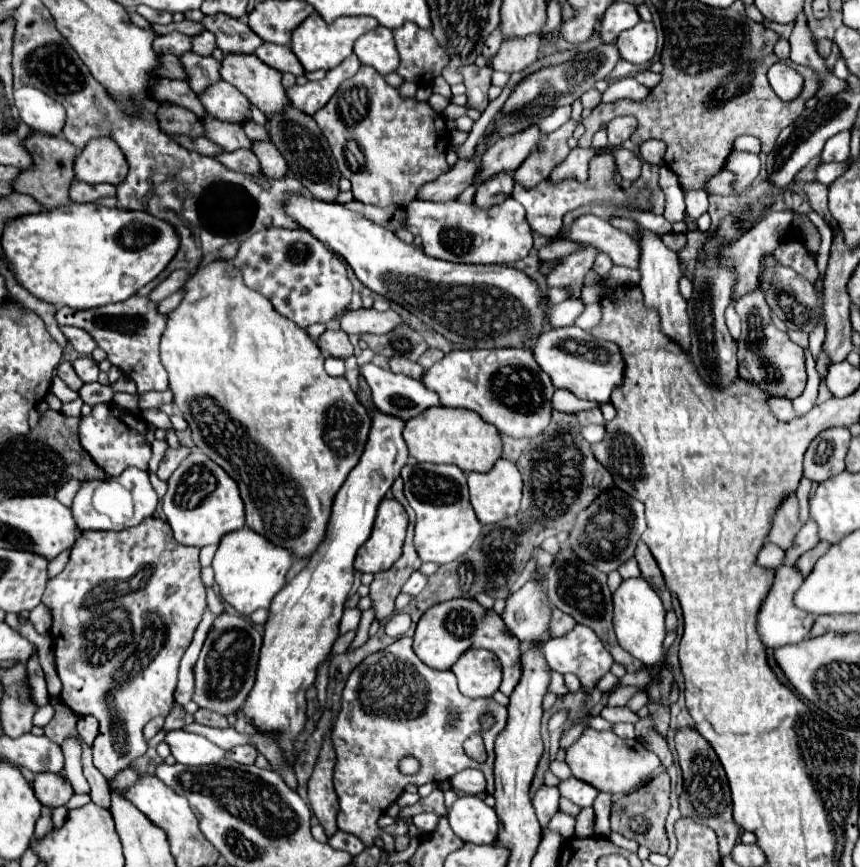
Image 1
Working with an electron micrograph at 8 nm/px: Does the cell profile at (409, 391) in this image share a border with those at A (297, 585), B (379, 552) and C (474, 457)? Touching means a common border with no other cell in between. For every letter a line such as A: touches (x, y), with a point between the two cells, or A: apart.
A: touches (389, 414)
B: apart
C: touches (421, 411)

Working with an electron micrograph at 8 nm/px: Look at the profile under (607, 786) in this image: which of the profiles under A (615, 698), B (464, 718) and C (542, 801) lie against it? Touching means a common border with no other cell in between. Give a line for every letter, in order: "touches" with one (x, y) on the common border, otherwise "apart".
A: apart
B: apart
C: apart

